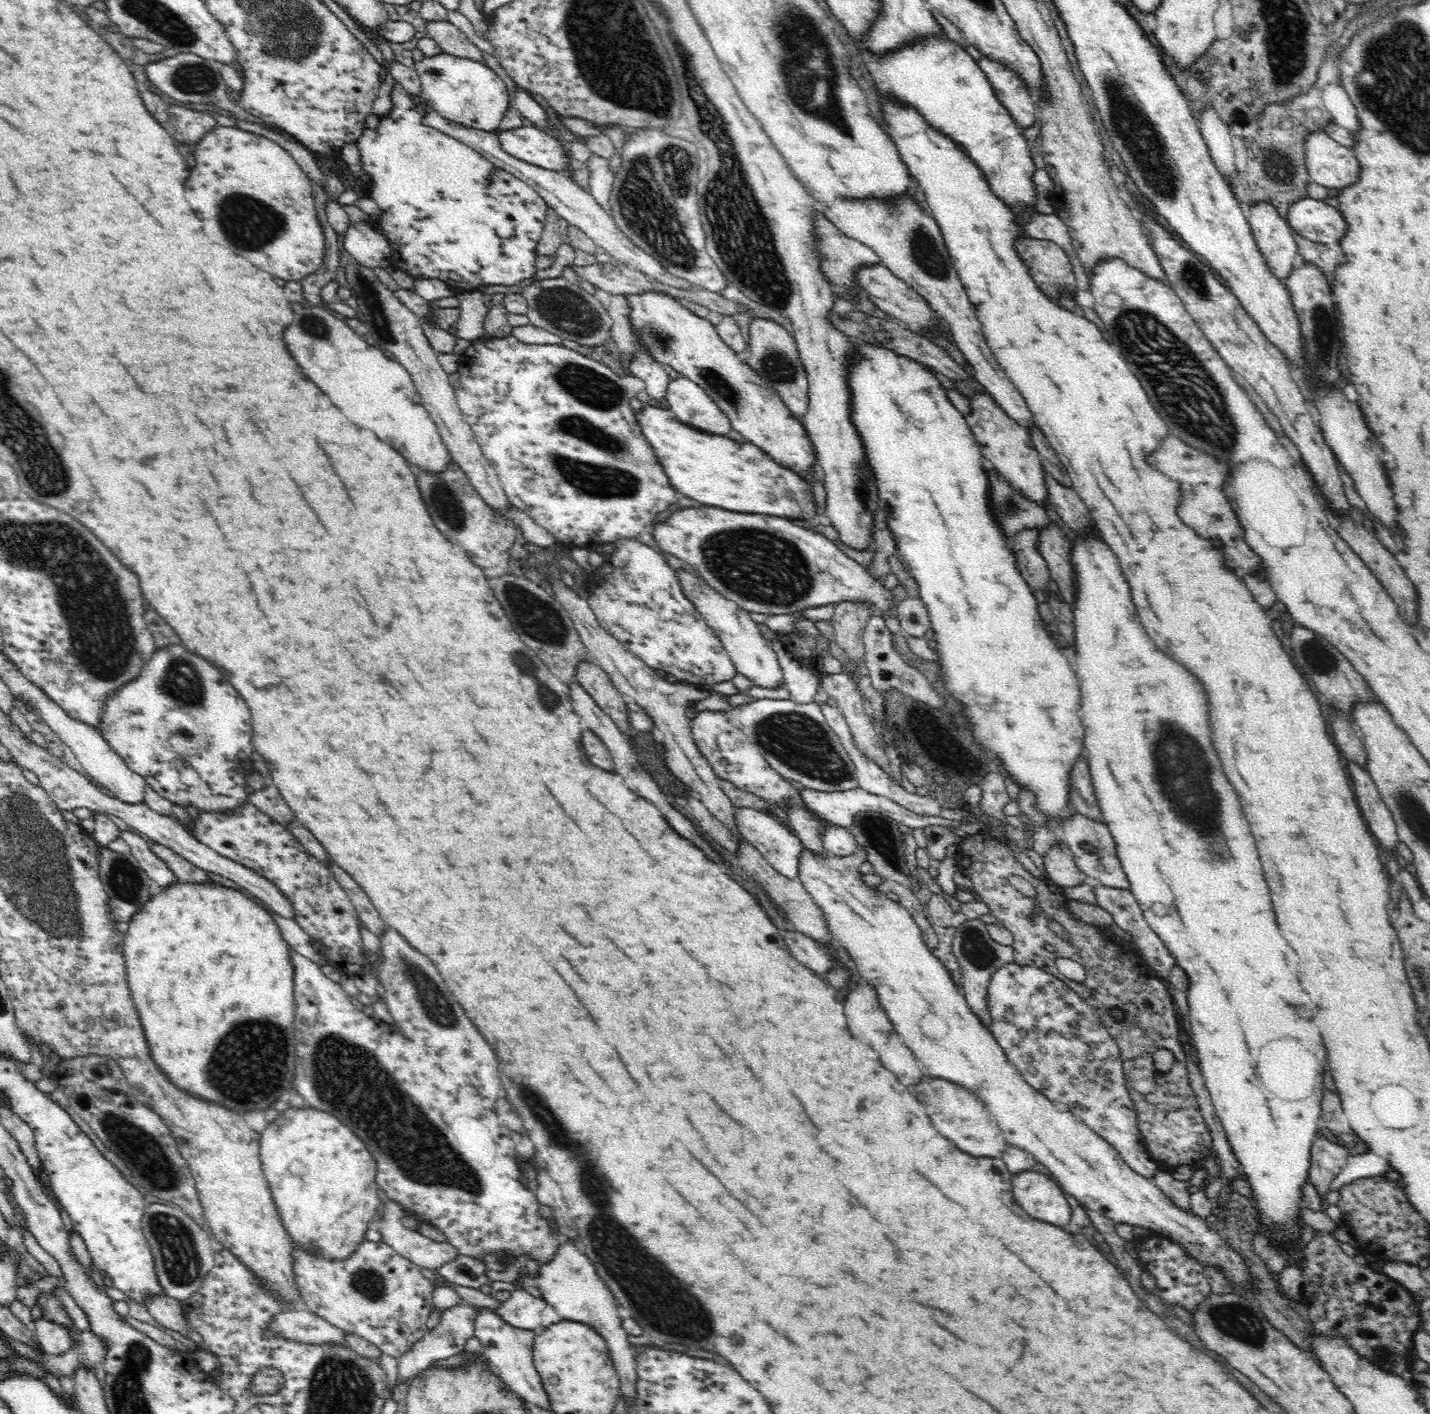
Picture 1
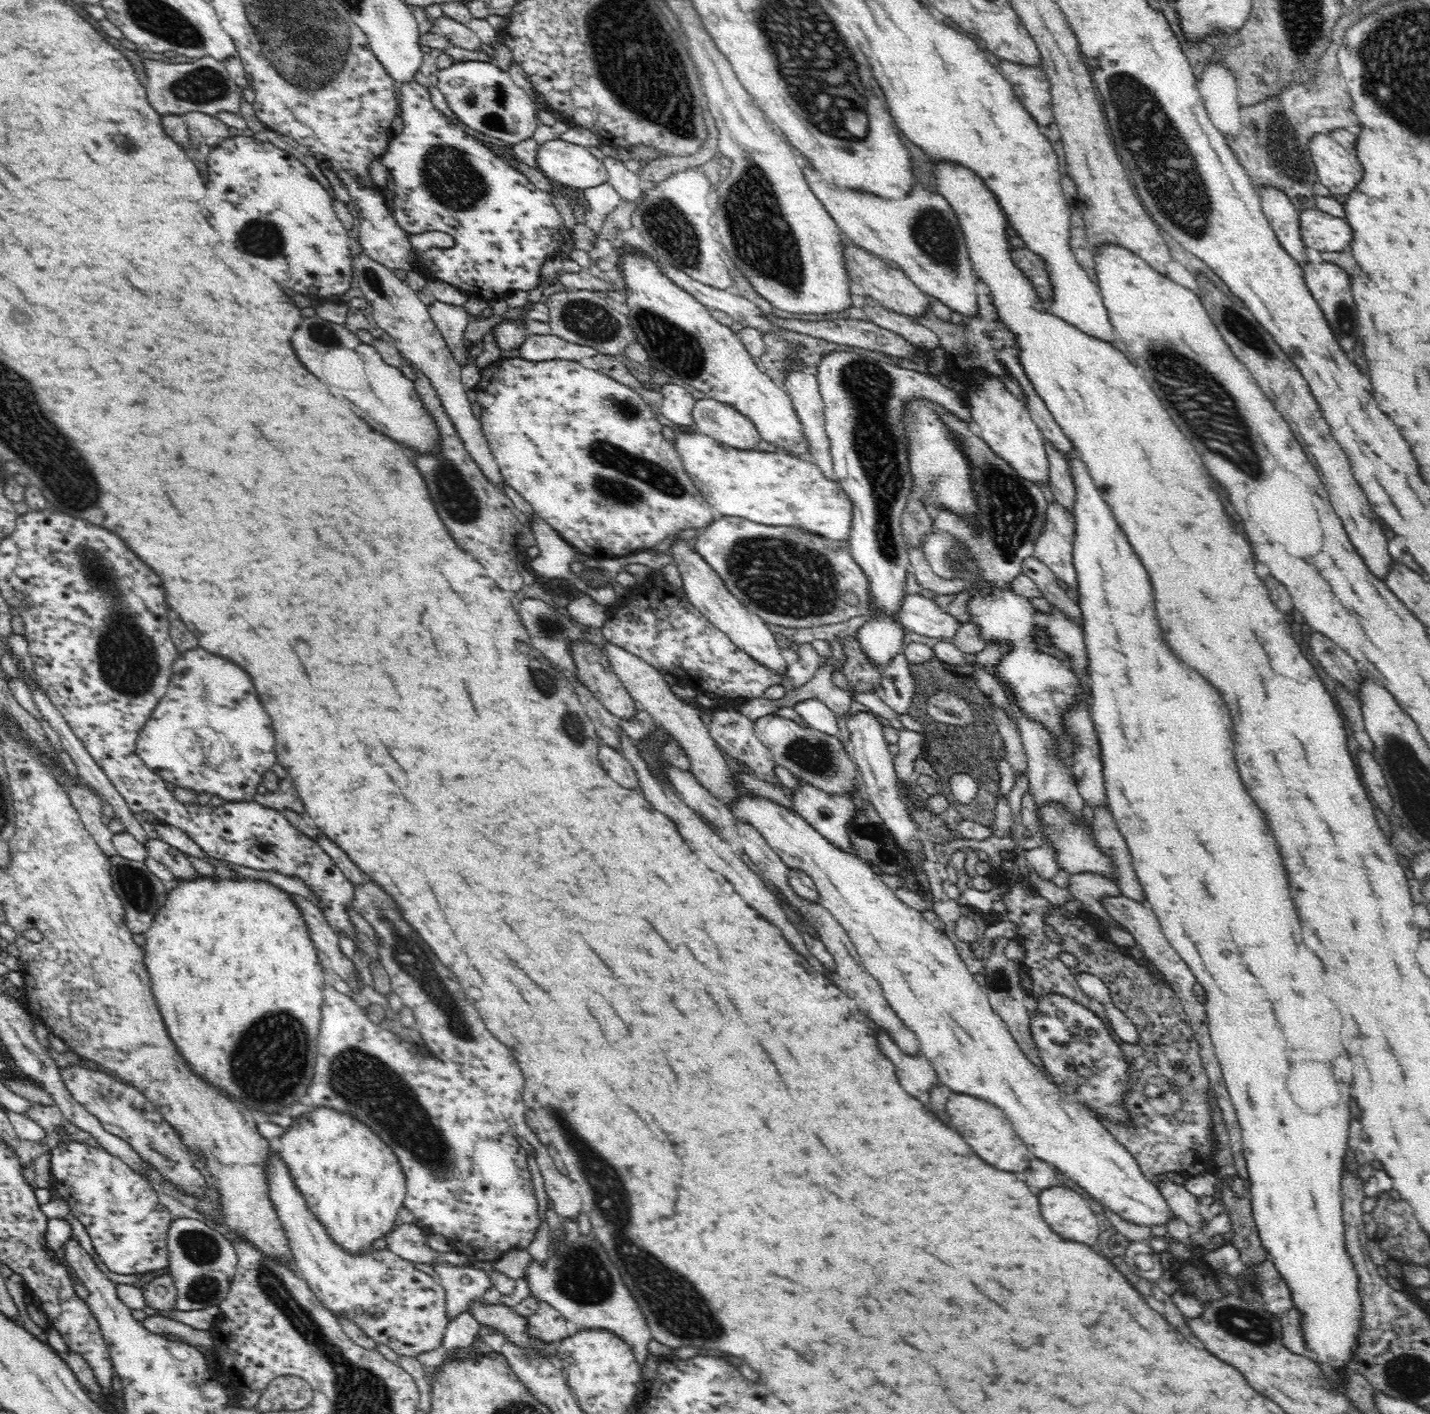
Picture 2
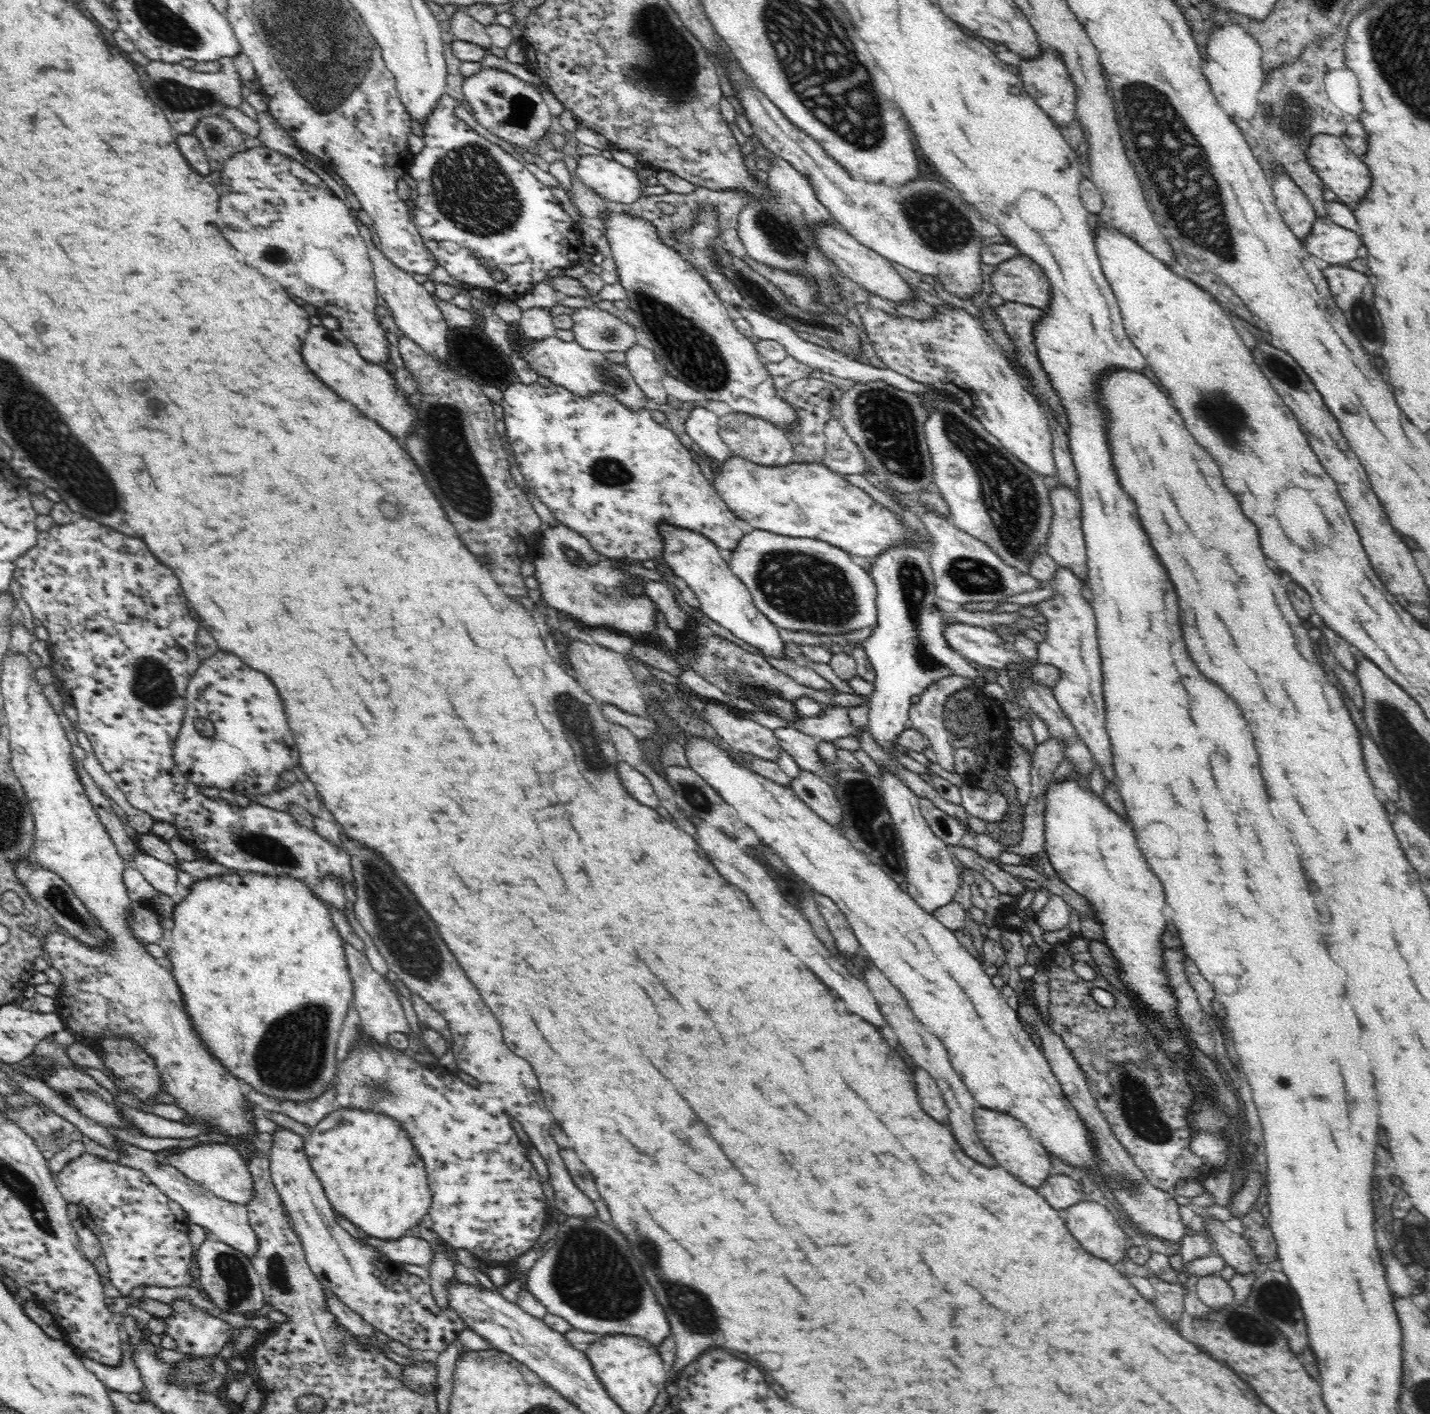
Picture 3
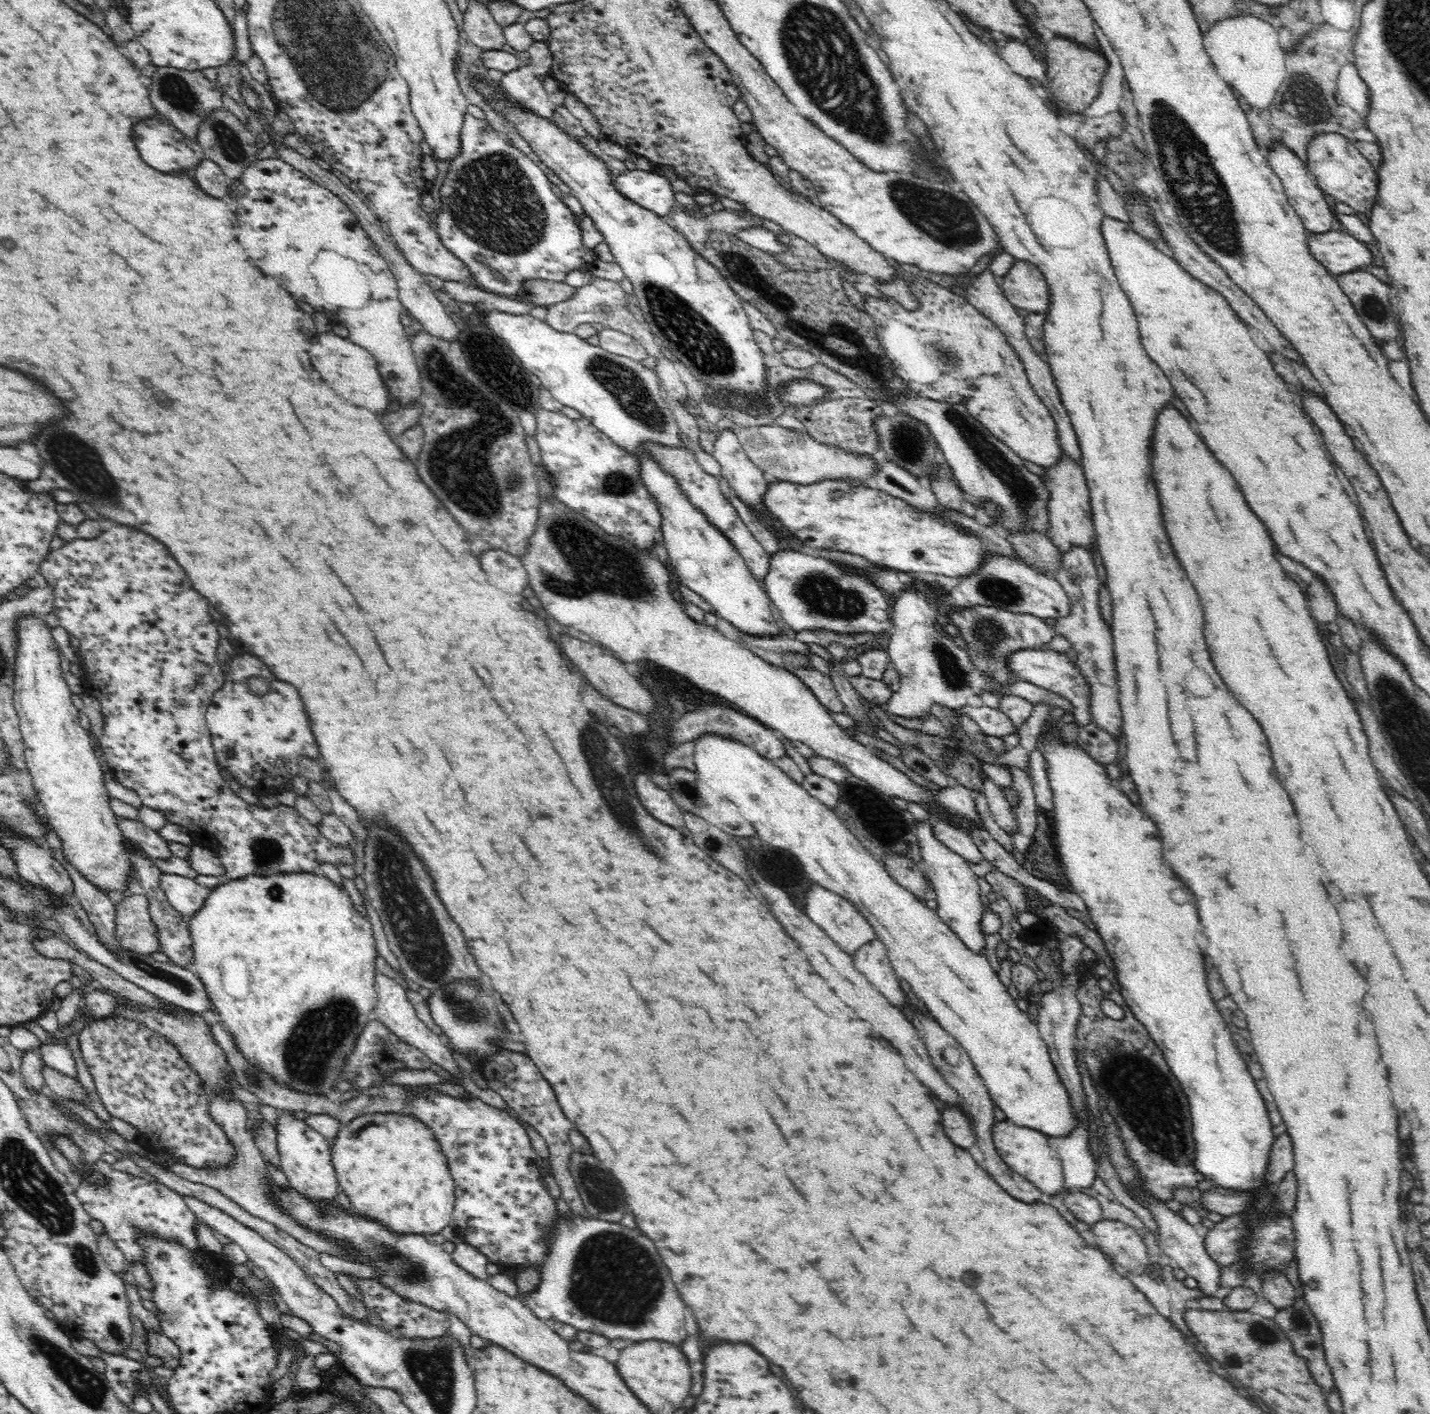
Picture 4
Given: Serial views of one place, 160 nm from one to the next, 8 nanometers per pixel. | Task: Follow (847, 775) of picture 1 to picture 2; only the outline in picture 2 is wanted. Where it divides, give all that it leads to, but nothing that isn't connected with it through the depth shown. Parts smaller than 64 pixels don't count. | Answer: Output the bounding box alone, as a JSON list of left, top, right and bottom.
[754,714,861,794]

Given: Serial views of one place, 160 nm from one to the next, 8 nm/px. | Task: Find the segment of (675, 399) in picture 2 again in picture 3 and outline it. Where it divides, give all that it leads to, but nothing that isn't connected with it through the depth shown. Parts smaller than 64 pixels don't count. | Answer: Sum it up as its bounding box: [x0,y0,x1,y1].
[685,405,738,461]

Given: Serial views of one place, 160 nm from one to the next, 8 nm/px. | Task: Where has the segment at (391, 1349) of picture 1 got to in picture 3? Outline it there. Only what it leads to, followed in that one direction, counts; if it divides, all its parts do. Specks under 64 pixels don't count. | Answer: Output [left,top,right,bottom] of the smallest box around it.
[271,1127,467,1352]

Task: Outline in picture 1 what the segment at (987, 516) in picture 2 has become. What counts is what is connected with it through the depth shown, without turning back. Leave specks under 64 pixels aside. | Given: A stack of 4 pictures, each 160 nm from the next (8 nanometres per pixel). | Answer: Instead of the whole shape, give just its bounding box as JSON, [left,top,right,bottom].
[986,469,1051,544]

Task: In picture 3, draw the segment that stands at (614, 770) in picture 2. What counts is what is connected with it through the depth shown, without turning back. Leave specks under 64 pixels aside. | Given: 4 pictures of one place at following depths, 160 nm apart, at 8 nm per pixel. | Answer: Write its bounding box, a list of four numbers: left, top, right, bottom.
[618,762,661,808]

